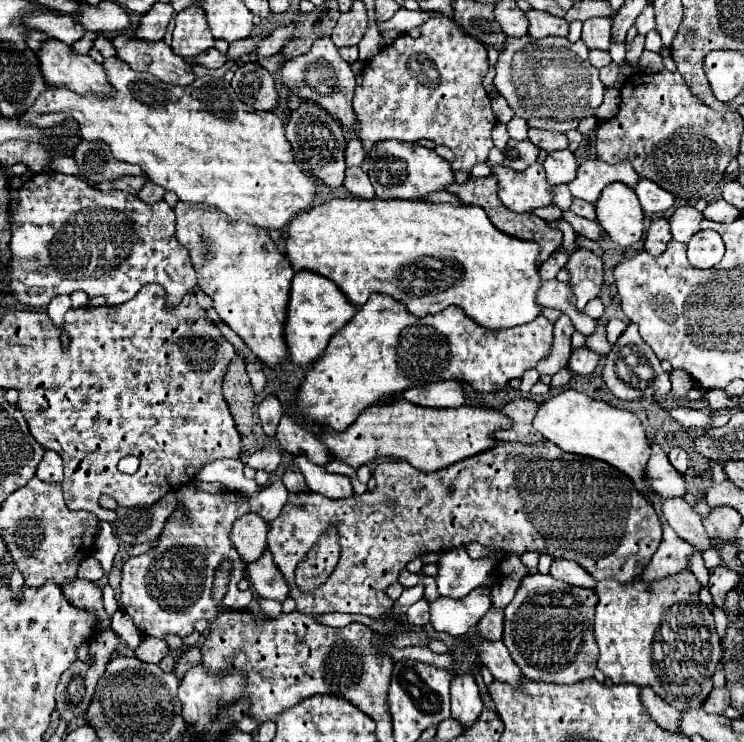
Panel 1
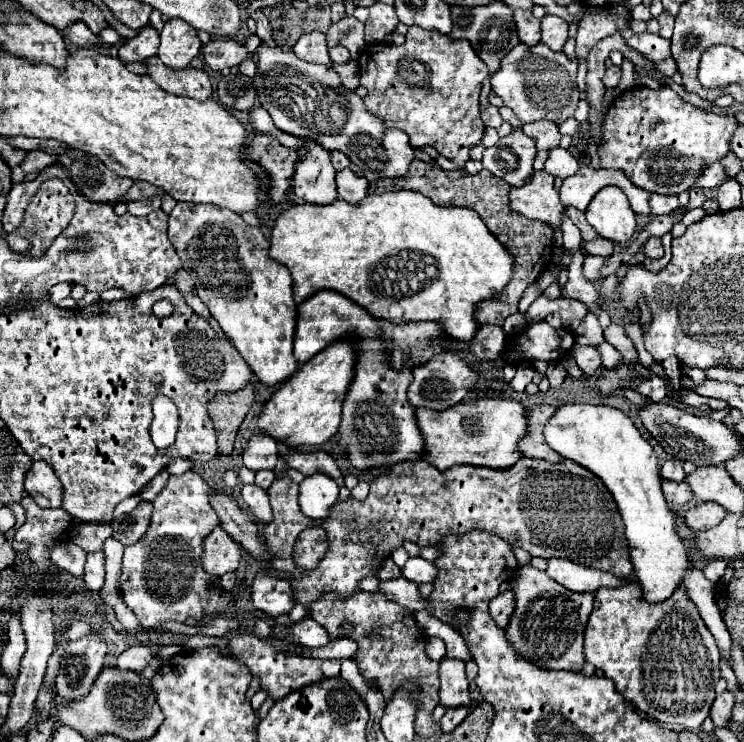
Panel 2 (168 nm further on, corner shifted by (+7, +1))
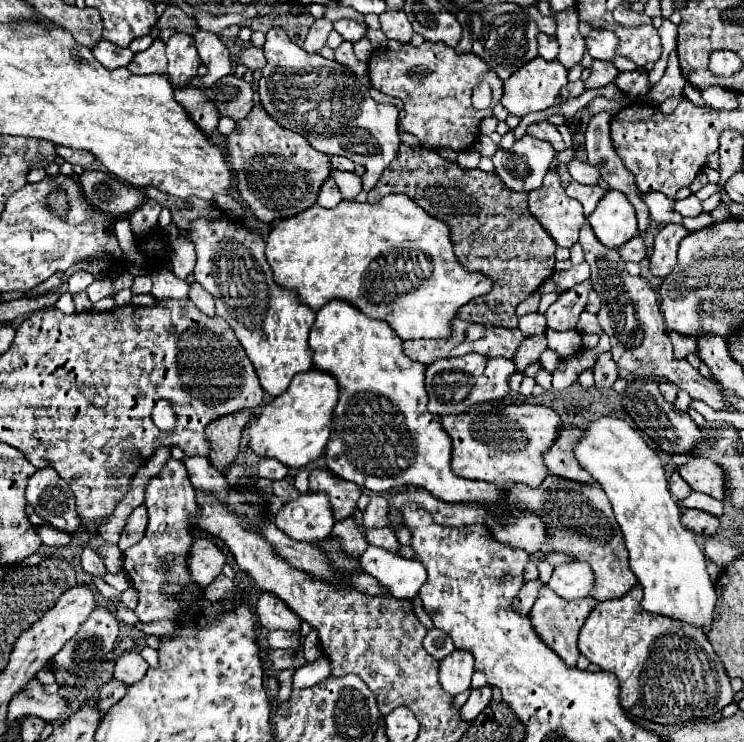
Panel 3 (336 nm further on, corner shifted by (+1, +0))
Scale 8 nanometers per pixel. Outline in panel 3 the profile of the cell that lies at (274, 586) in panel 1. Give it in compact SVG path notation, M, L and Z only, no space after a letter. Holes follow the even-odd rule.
M263 593L257 601L257 617L263 627L269 631L275 629L285 629L285 631L299 631L301 617L293 613L277 595L273 593Z

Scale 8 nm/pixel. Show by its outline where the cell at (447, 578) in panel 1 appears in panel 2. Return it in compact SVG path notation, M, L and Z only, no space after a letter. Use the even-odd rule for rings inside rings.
M409 558L407 564L401 568L401 578L421 584L421 582L433 582L437 576L437 568L433 562L427 562L423 558Z

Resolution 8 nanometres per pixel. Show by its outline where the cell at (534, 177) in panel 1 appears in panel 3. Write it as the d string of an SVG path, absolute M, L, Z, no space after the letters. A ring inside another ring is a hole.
M553 163L541 189L529 193L529 211L559 247L571 247L579 239L579 229L583 223L587 223L587 219L581 203L567 197L555 167L557 165Z

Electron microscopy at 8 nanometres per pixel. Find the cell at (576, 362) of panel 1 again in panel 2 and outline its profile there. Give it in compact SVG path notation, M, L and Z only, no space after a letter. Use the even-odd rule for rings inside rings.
M575 344L573 346L573 358L577 360L577 366L583 370L585 376L593 376L601 368L601 356L593 346Z

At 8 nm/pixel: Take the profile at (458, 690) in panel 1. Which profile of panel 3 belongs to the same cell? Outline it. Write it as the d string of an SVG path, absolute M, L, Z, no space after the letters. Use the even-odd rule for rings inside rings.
M457 649L441 661L439 683L449 695L459 695L471 689L471 675L473 675L473 655L471 653Z

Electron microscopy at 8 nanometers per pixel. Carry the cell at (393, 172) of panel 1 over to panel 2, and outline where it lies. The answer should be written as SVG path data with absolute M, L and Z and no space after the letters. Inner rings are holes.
M257 10L251 18L257 22L255 34L261 38L253 84L257 88L259 104L269 112L273 124L291 136L315 140L329 152L339 150L347 154L347 158L363 172L367 182L405 176L411 160L415 158L407 134L397 128L387 128L379 116L367 112L363 100L355 94L355 90L343 86L333 68L303 62L291 48L277 46L271 36L271 24L261 10Z

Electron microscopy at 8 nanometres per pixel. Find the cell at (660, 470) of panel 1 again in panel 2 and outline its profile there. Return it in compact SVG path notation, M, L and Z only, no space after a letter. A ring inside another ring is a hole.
M663 480L663 494L665 494L665 500L669 502L669 506L683 506L689 500L693 500L693 492L687 482L677 484L677 482Z

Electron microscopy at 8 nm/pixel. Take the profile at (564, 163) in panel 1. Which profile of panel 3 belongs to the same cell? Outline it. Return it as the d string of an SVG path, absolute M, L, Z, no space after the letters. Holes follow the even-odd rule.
M571 159L571 161L567 163L567 169L569 169L573 181L589 183L589 185L593 185L593 183L599 181L597 169L593 169L593 165L589 165L589 163L581 163L581 161L577 161L577 159Z

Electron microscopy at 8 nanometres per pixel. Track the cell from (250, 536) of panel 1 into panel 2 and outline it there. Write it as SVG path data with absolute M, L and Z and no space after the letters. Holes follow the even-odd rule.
M219 526L203 540L203 568L211 576L223 576L239 566L241 546Z

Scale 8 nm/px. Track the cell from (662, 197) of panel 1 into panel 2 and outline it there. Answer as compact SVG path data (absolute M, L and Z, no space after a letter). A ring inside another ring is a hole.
M651 194L651 210L653 210L653 214L671 214L677 208L679 208L677 196Z

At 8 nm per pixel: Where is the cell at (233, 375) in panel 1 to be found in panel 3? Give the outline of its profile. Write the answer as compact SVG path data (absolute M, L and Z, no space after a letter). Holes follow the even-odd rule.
M243 409L237 413L229 413L223 417L213 419L205 433L213 445L213 451L209 453L209 461L219 469L225 471L237 457L239 453L239 441L241 441L241 431L251 419L253 411Z

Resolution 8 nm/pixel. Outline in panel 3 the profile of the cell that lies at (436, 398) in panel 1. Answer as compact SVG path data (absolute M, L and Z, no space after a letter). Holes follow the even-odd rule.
M469 353L455 359L437 359L427 367L425 389L429 395L429 413L457 415L465 413L471 405L483 401L497 401L509 393L509 377L515 373L511 359L489 359L477 353Z

